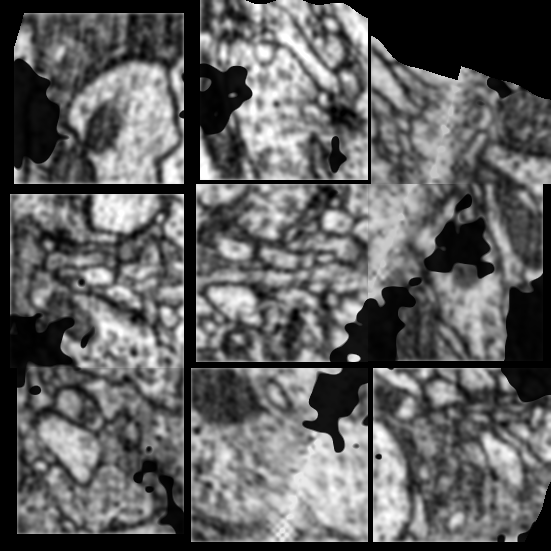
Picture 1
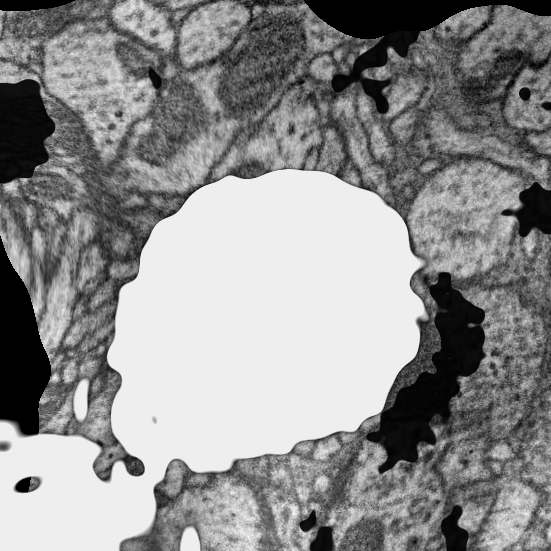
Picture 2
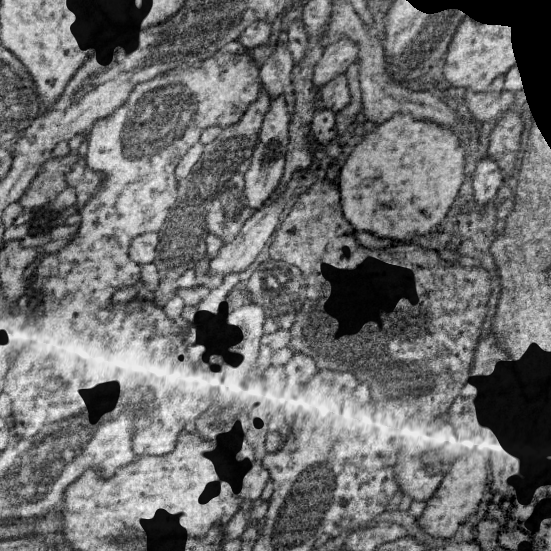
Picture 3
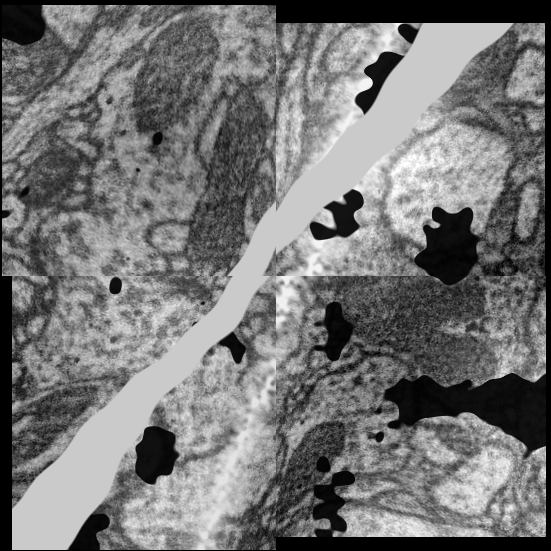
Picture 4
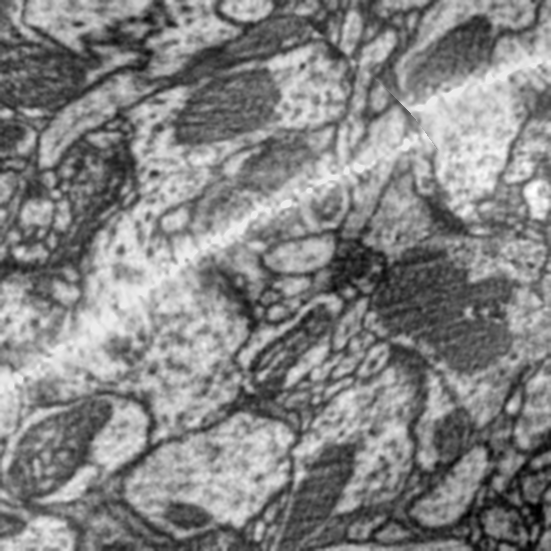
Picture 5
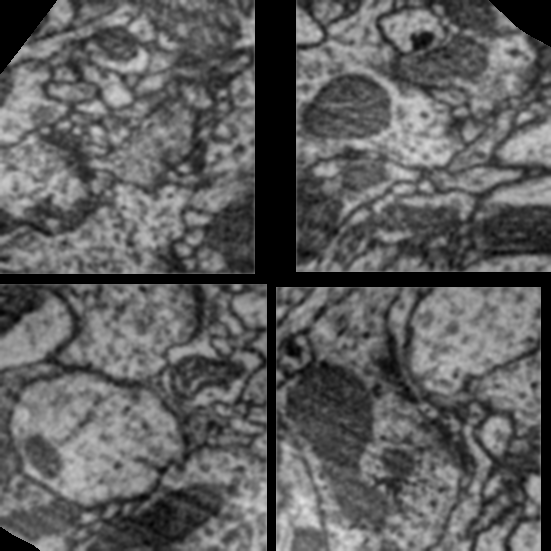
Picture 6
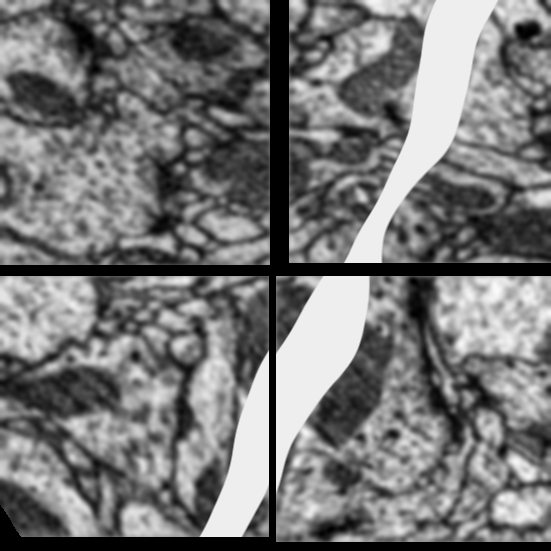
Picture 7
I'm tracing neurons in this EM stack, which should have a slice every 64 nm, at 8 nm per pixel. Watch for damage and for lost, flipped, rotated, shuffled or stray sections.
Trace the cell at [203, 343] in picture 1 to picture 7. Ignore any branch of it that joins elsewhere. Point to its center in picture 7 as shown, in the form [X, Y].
[186, 348]

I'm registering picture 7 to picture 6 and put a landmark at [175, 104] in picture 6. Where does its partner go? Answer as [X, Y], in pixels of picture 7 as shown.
[212, 32]

